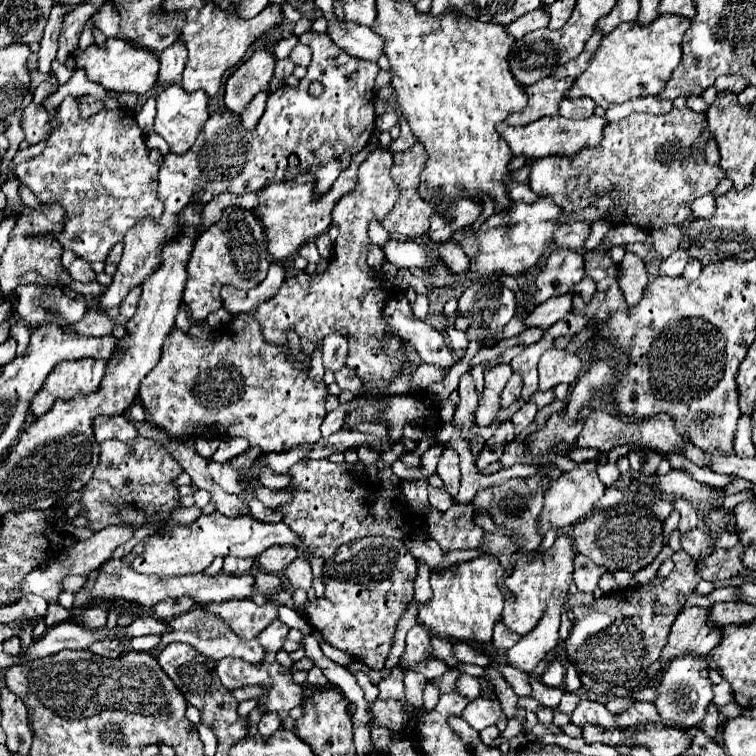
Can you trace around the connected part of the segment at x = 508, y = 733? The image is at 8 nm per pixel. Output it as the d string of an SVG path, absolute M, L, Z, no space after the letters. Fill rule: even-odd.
M519 707L517 709L517 713L515 713L515 717L513 719L509 719L509 723L507 723L507 729L501 733L501 737L498 737L490 747L499 748L499 746L506 742L507 739L511 739L511 737L515 737L515 735L519 735L521 731L523 731L523 723L525 723L525 715L527 715L527 709L523 709L523 707Z

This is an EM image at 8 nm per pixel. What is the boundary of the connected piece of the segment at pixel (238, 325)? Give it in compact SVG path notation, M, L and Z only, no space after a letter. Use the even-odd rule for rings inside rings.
M239 313L211 339L191 337L181 329L173 329L165 339L159 363L141 383L139 399L145 407L147 421L161 427L169 437L245 437L249 445L257 445L263 453L285 453L321 439L319 425L327 413L327 385L309 377L307 361L309 355L301 349L297 333L289 331L283 345L269 343L257 319Z

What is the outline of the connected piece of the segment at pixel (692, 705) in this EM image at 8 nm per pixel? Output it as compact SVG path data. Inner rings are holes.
M693 655L677 657L677 661L671 661L671 665L667 667L667 673L663 675L661 683L657 685L659 697L655 701L655 707L661 717L681 721L687 729L703 721L705 709L713 699L711 683L707 679L707 667L709 665L703 657L693 657Z

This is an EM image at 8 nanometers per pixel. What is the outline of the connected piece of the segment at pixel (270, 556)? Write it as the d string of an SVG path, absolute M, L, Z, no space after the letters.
M275 545L275 547L269 547L265 549L265 553L261 553L255 563L261 571L265 573L283 573L283 569L289 567L289 563L293 559L297 559L299 553L297 549L293 547L281 547L281 545Z

